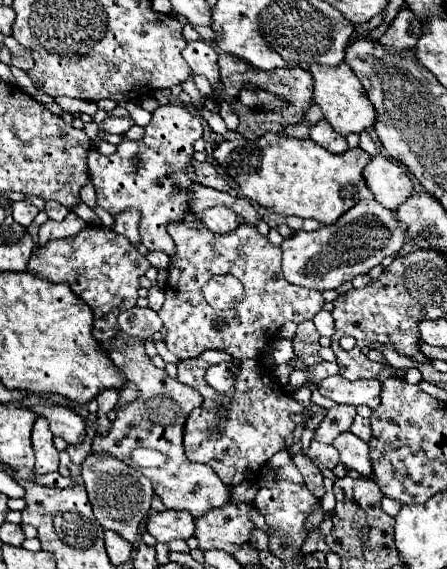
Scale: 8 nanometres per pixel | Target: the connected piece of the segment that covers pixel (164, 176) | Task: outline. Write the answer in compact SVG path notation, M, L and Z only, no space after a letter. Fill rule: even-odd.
M167 104L159 106L153 112L153 120L149 126L145 126L145 138L139 142L131 142L129 138L123 138L121 144L117 144L115 154L103 156L95 148L89 150L89 180L95 186L97 192L97 204L105 208L109 214L119 214L125 208L139 208L141 210L141 242L145 244L147 250L161 250L165 254L173 254L173 240L169 238L165 226L171 220L181 220L185 212L189 212L189 206L185 206L187 196L181 194L181 186L191 186L193 184L193 174L189 174L191 166L191 154L193 154L193 142L203 136L203 124L199 116L191 114L187 108L177 106L177 104Z

